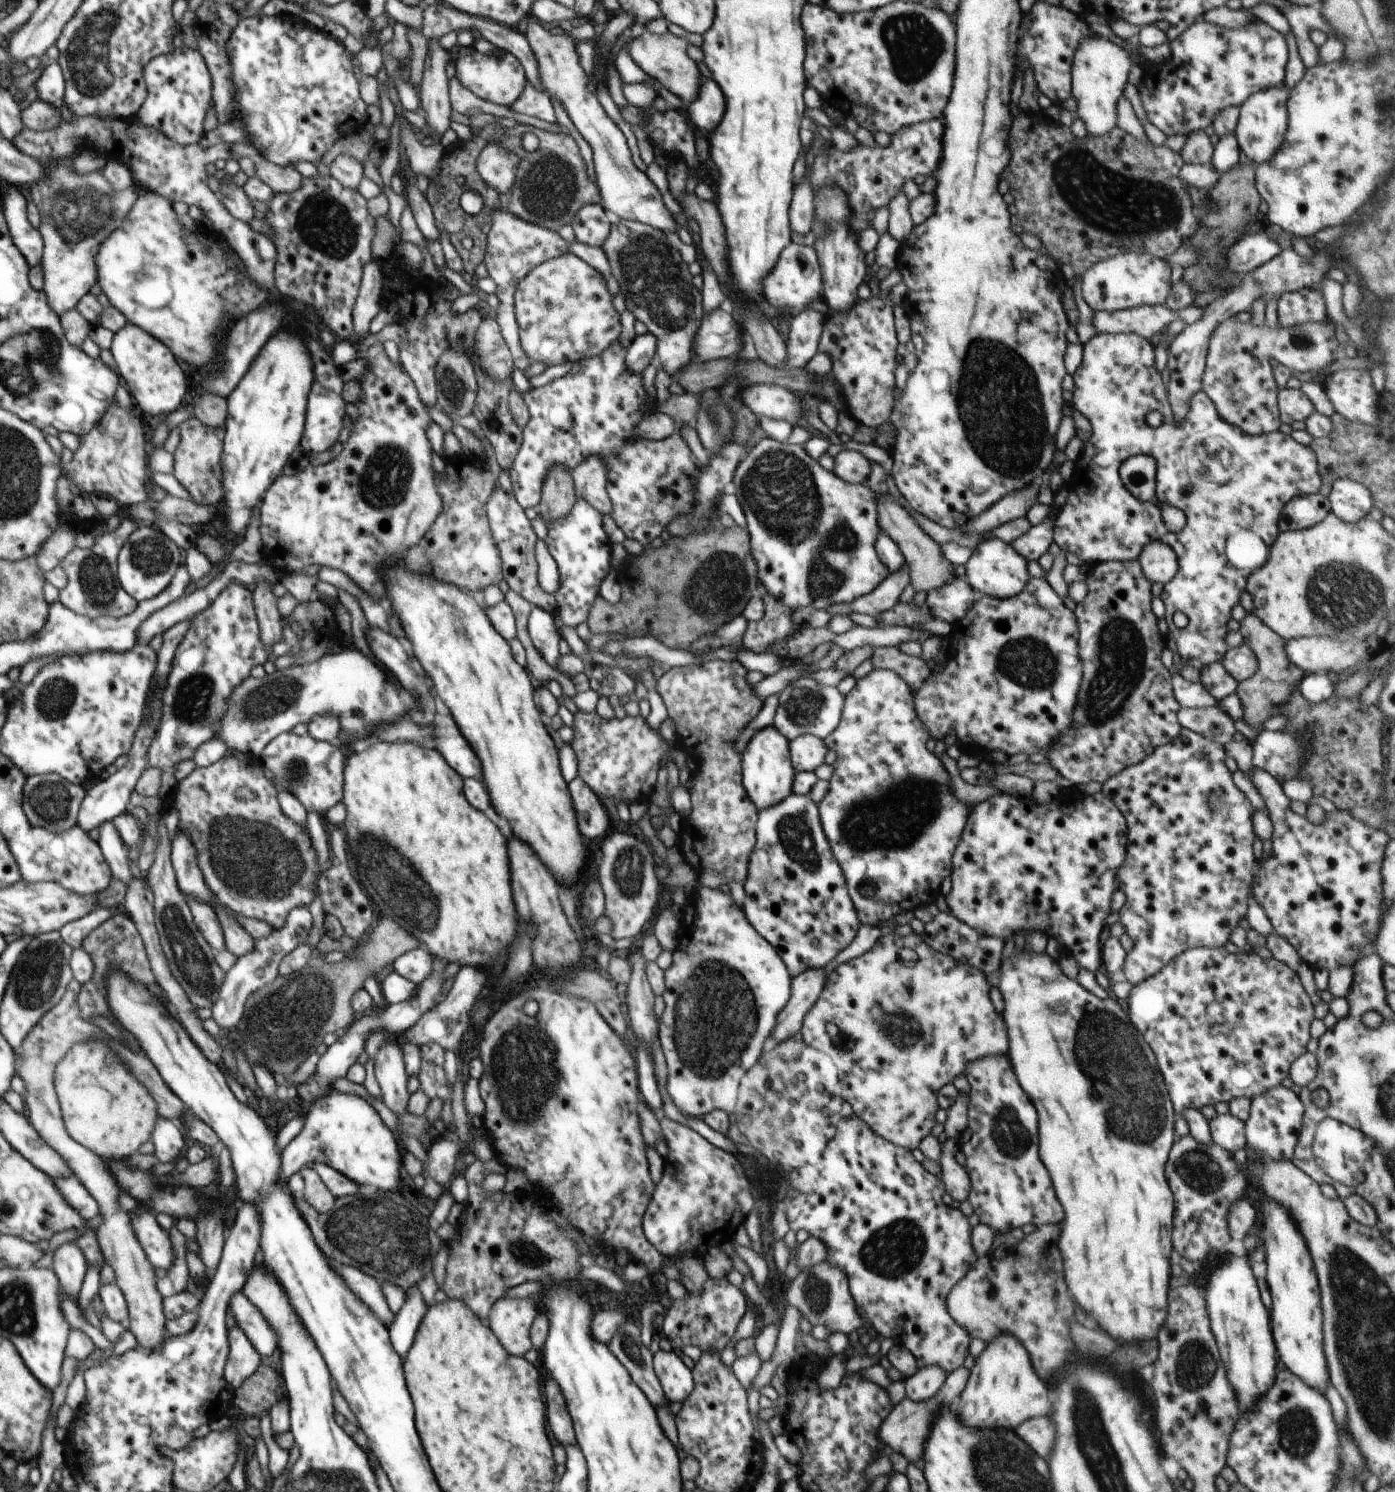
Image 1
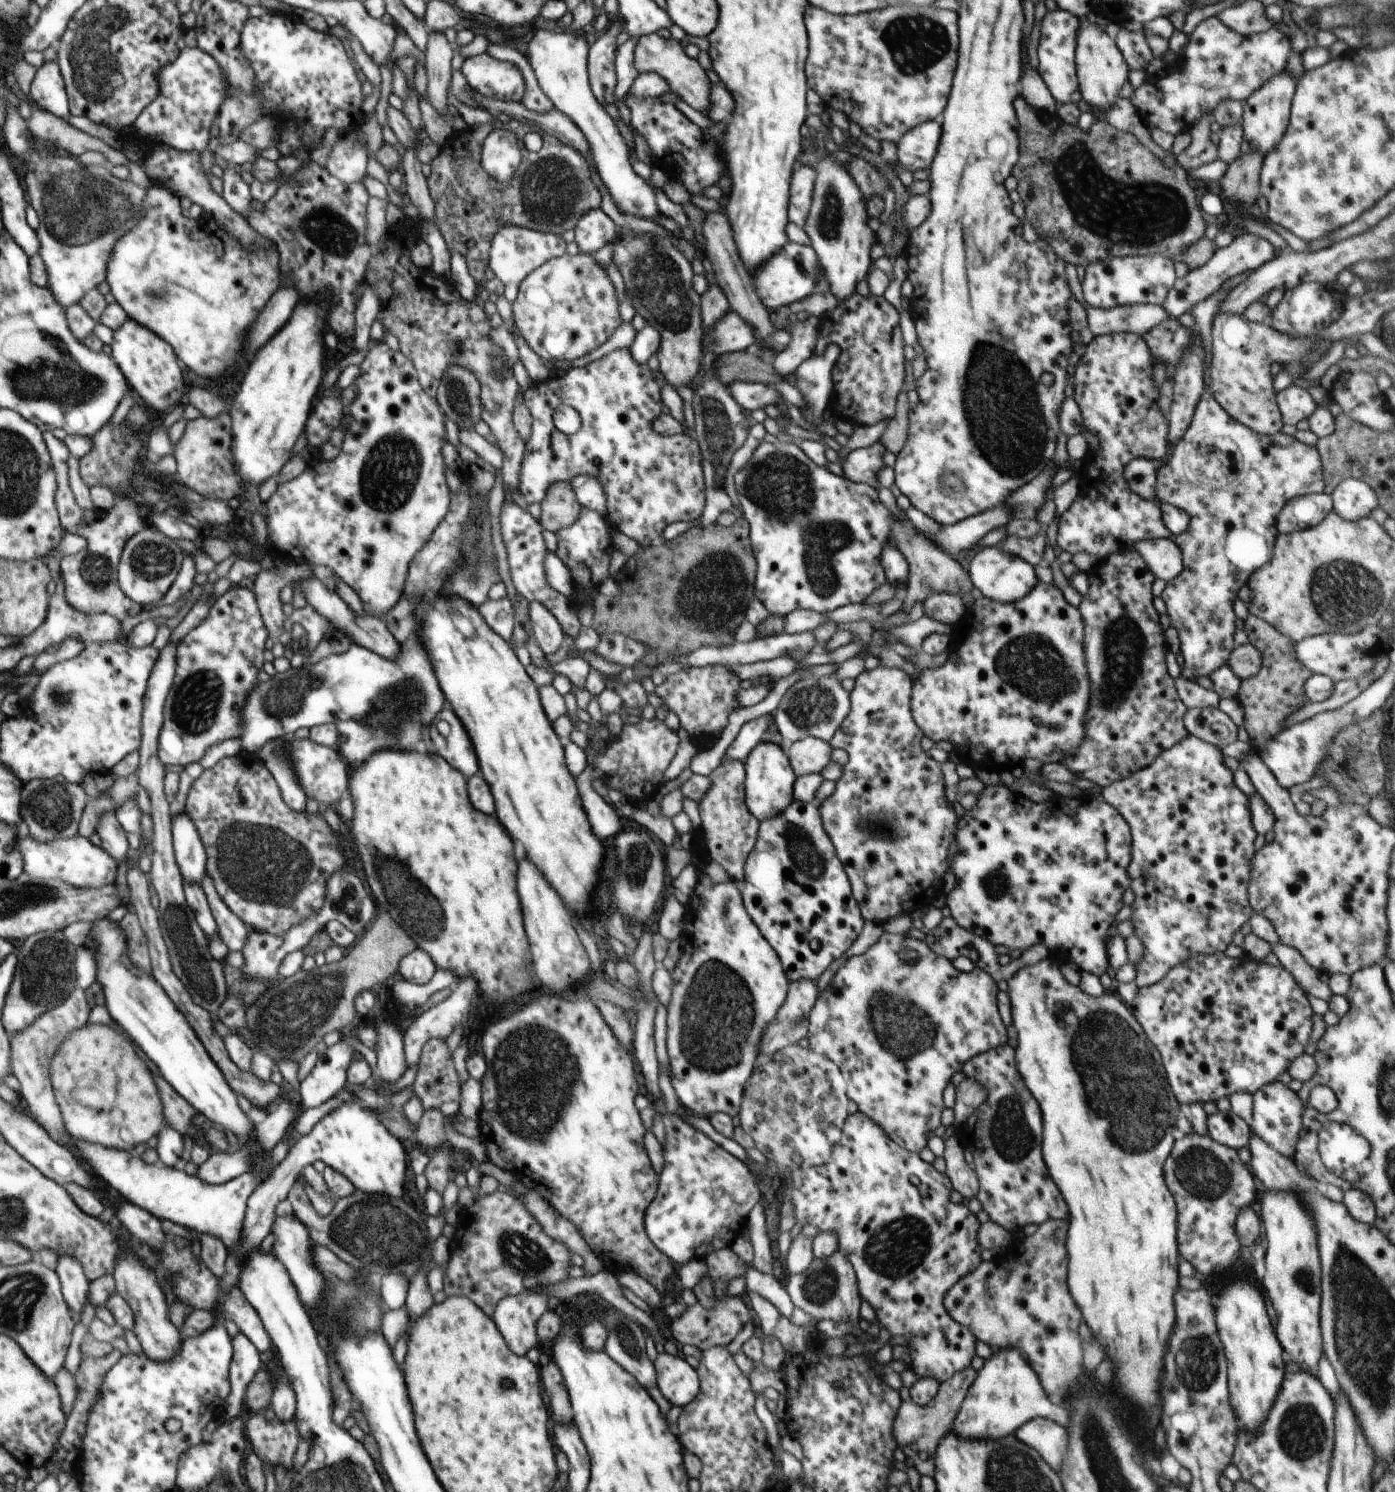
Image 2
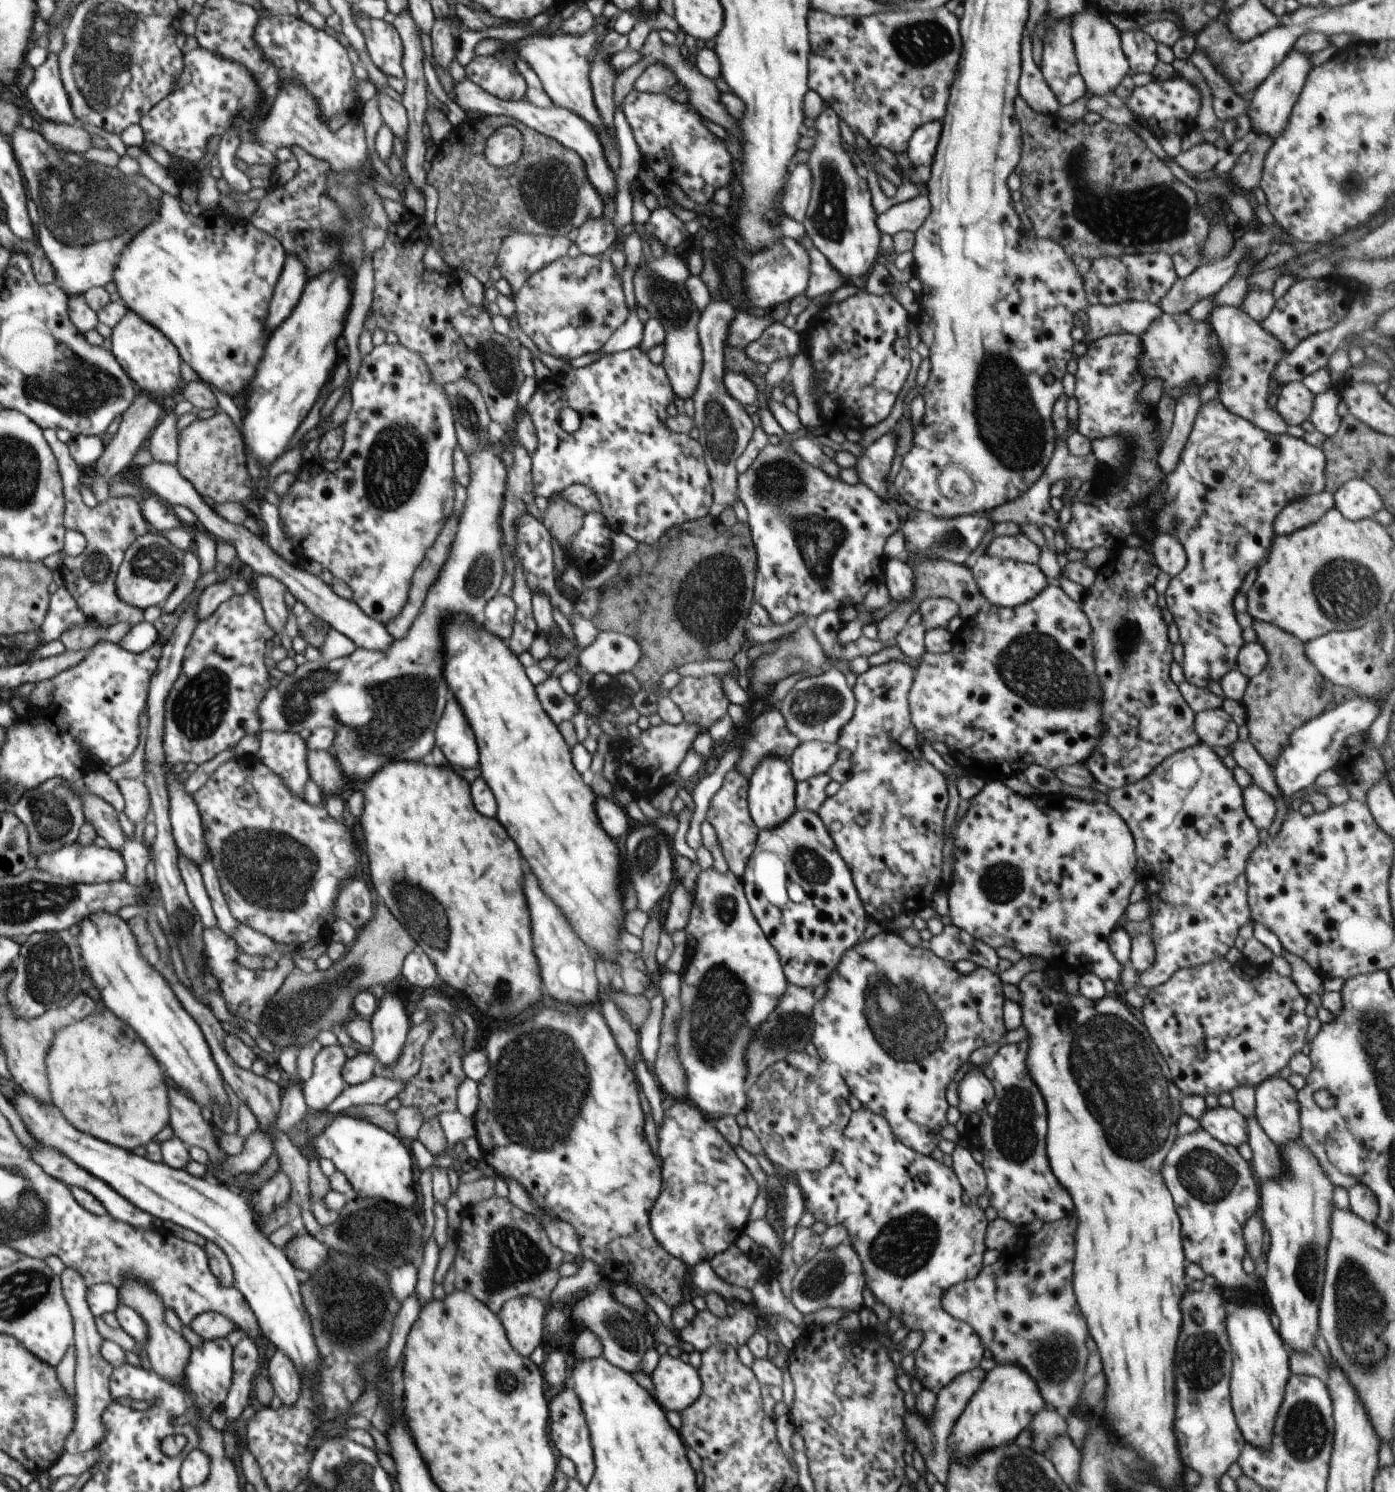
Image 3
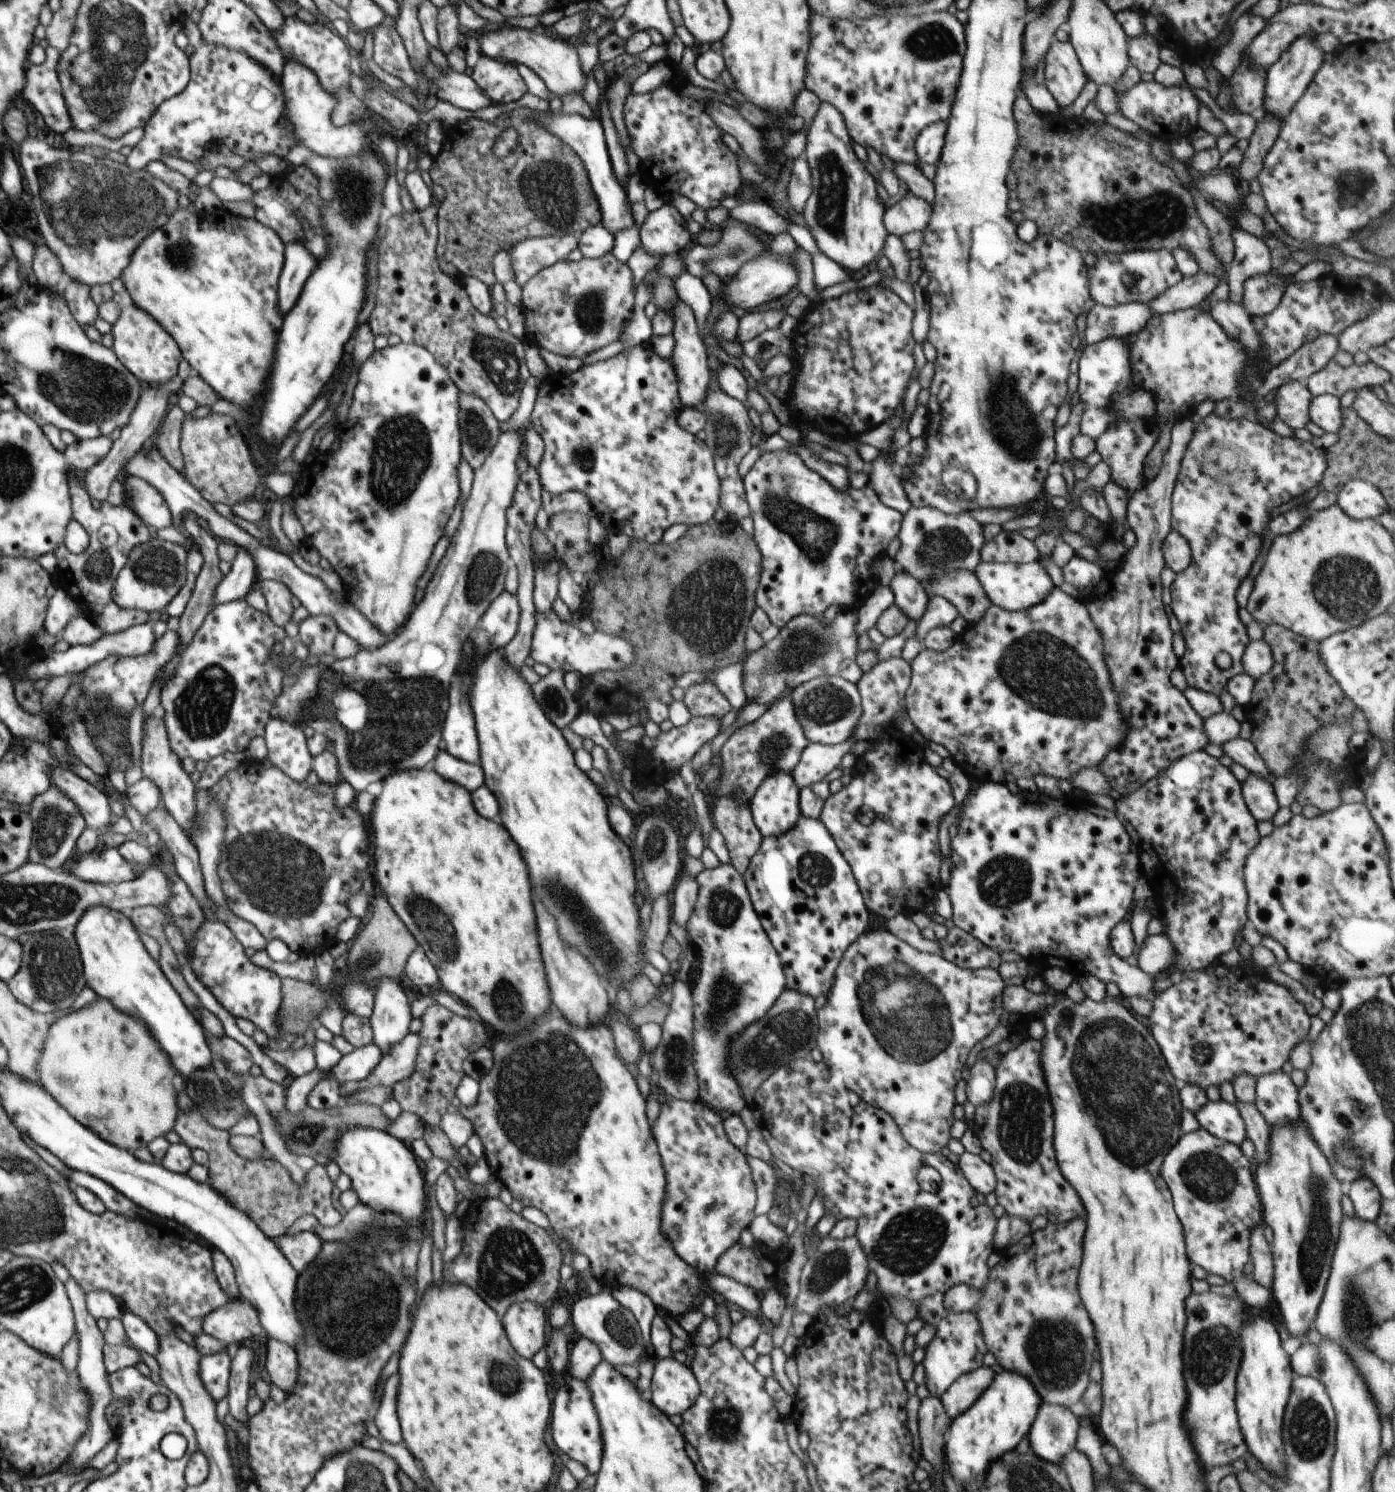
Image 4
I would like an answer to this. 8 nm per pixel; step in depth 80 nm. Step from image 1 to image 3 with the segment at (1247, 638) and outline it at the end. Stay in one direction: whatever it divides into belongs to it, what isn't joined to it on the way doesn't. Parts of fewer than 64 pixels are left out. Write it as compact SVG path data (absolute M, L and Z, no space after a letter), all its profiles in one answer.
M1255 620L1252 628L1257 640L1266 649L1269 661L1259 675L1249 679L1242 700L1247 715L1245 724L1249 730L1249 741L1274 768L1274 761L1289 744L1292 732L1326 712L1326 708L1336 701L1336 689L1309 661L1303 640L1264 621Z

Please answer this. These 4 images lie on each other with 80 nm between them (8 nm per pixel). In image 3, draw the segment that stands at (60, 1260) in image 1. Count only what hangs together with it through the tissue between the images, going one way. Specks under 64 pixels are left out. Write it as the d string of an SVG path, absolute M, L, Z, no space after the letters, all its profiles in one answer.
M65 1268L62 1276L65 1298L71 1305L71 1310L75 1315L76 1327L76 1366L75 1366L75 1406L76 1406L76 1426L71 1436L67 1438L65 1450L73 1455L96 1449L103 1441L107 1430L104 1428L102 1420L103 1412L111 1403L113 1398L109 1389L109 1378L113 1371L113 1366L104 1360L101 1353L101 1344L105 1341L97 1329L95 1316L90 1310L86 1300L87 1288L84 1279L72 1270Z

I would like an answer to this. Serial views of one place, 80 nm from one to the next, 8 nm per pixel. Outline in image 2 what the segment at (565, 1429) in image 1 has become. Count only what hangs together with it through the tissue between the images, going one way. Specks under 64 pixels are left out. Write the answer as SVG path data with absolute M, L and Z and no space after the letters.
M548 1362L544 1368L542 1368L542 1380L544 1380L544 1388L550 1396L550 1406L552 1406L552 1412L554 1412L554 1421L560 1420L560 1422L568 1422L572 1420L572 1408L568 1404L568 1392L562 1384L562 1374L560 1370L554 1366L556 1362Z

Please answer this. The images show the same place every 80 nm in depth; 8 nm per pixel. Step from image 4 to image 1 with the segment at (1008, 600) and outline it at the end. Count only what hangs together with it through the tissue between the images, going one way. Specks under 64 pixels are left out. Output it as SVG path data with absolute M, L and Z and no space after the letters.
M1000 539L980 542L965 564L966 578L972 588L982 594L999 599L1007 599L1021 594L1030 580L1028 561L1012 548L1011 544Z

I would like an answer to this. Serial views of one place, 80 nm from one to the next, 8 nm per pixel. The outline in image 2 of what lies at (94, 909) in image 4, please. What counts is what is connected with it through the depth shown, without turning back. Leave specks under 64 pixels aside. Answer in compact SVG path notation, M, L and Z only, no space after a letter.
M108 917L94 921L85 946L93 952L97 964L96 981L101 984L105 1006L111 1018L133 1038L142 1052L155 1062L158 1072L170 1086L198 1113L206 1116L209 1124L217 1122L231 1130L242 1138L245 1145L250 1140L255 1124L240 1109L236 1101L237 1094L226 1082L222 1071L200 1042L188 1019L170 1000L154 975L134 965L134 961L129 957L127 934L118 922Z

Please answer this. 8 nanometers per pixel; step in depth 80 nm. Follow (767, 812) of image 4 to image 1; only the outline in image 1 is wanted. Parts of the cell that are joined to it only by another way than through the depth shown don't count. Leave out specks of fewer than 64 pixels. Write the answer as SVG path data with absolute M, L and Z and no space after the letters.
M774 725L758 732L740 755L743 785L759 812L777 805L792 794L796 772L789 753L789 740Z

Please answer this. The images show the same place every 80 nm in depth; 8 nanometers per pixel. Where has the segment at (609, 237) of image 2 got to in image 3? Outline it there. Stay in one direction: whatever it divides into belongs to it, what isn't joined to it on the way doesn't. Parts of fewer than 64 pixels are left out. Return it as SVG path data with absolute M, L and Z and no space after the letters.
M609 215L589 218L579 228L575 244L582 255L596 255L609 252L617 240L616 228Z

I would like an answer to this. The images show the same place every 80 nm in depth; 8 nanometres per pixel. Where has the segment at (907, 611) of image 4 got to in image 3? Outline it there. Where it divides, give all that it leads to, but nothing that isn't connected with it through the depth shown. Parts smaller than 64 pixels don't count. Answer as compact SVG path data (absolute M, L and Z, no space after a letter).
M903 556L886 559L885 584L890 597L898 604L907 601L913 596L915 589L915 574L911 566L904 562Z

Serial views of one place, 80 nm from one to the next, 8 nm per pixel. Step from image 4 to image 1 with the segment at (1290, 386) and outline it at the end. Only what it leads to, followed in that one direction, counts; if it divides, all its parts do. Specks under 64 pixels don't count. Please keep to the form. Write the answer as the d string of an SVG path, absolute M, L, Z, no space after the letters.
M1279 389L1277 394L1279 415L1284 425L1306 420L1314 411L1314 404L1301 389Z

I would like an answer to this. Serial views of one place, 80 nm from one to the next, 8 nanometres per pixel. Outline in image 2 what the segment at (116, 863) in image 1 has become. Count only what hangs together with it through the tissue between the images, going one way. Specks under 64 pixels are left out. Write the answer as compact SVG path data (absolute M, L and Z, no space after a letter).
M117 813L100 815L95 832L100 836L104 850L107 850L112 858L123 865L126 856L128 856L128 839L126 839L126 832L117 819Z

